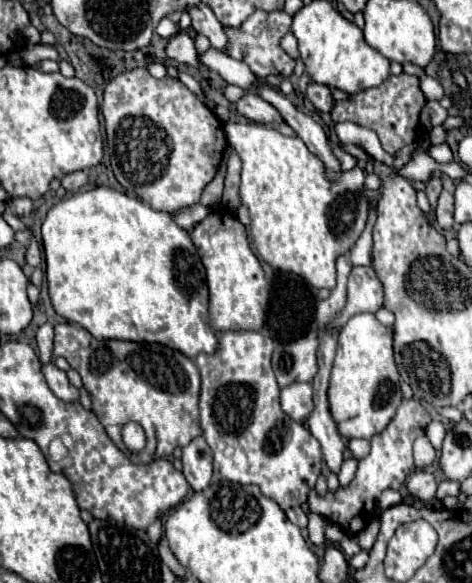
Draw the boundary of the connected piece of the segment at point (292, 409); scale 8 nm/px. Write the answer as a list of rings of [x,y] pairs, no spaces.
[[[295,382],[291,386],[280,388],[280,405],[291,420],[299,420],[299,424],[305,424],[305,420],[313,412],[313,386],[309,382]]]

